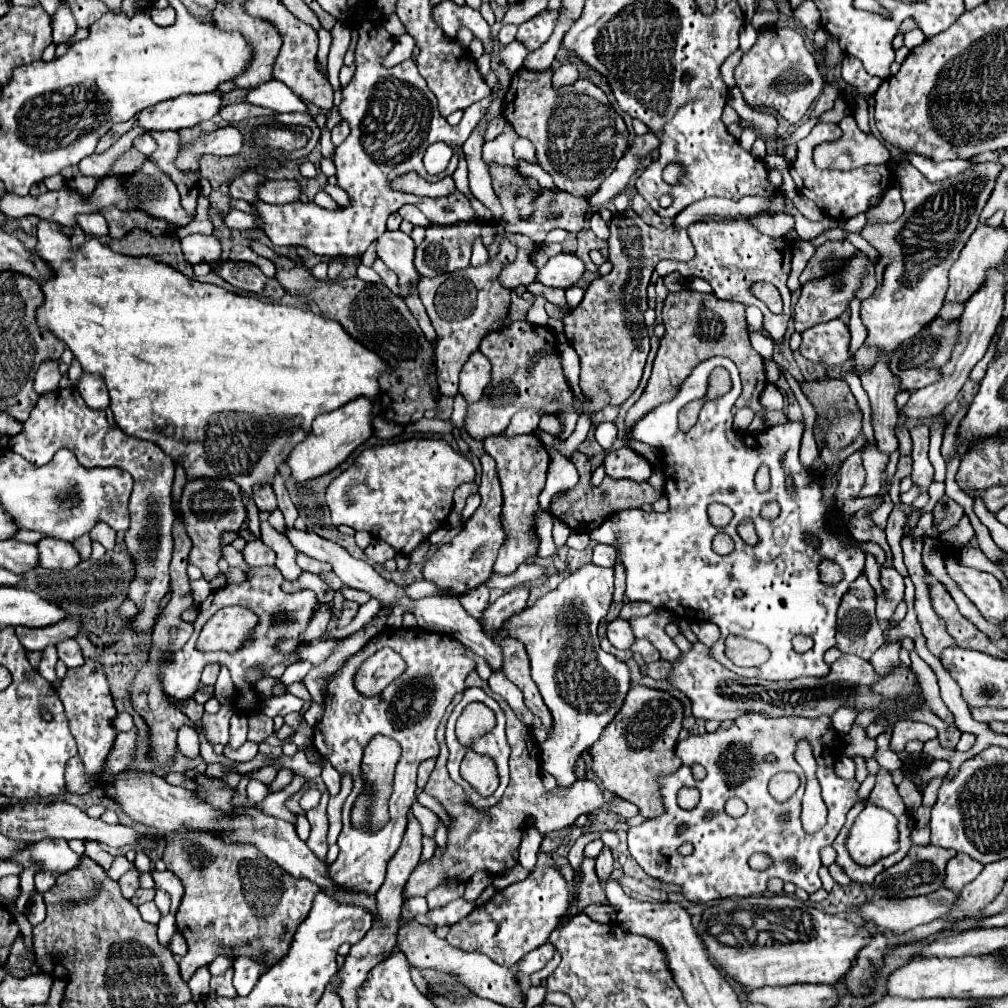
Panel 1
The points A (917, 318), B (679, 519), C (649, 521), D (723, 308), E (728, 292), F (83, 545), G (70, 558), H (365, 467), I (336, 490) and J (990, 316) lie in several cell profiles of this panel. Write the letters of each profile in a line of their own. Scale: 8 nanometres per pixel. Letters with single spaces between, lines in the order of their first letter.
A
B C
D
E
F
G
H I
J

